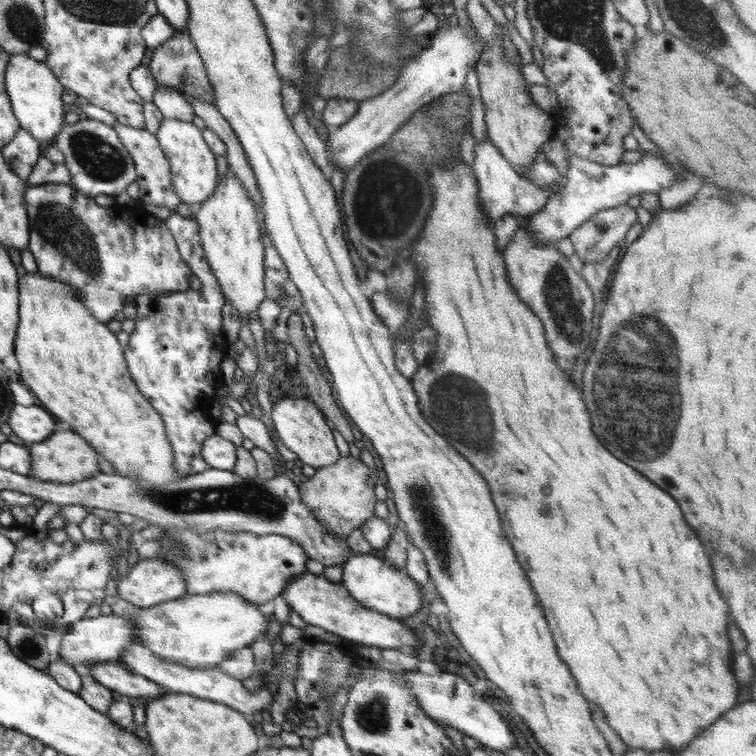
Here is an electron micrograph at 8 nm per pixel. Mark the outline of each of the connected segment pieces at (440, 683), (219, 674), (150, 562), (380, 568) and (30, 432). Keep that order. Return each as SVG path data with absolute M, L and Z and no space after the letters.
M400 671L400 677L406 681L409 691L416 697L418 706L436 722L443 722L444 726L458 729L464 736L476 738L484 746L494 750L504 750L517 746L517 739L498 711L498 707L490 699L480 701L474 697L472 685L460 676L441 673L436 676L424 672Z
M139 643L126 647L126 650L122 651L122 656L117 661L126 665L130 671L157 682L159 685L166 686L168 692L191 694L206 700L221 702L248 716L256 711L269 709L273 701L273 695L266 685L260 688L259 691L252 693L242 685L241 680L228 676L218 666L190 669L154 655L154 652Z
M142 558L126 571L127 573L122 576L119 576L119 573L116 574L116 594L118 598L130 602L133 606L146 609L186 595L186 585L181 570L161 558Z
M372 551L363 555L351 556L343 564L340 582L346 587L354 601L366 609L376 610L388 617L410 617L423 605L422 588L409 575L405 578L401 569L403 568L396 568L388 564L383 560L381 553Z
M16 403L10 411L7 423L18 438L29 444L42 442L54 433L56 421L40 406Z

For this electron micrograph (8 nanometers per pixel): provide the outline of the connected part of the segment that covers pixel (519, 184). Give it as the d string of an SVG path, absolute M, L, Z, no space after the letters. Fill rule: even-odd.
M488 136L474 147L474 164L471 166L474 177L478 181L479 202L483 206L483 212L491 220L496 222L504 215L515 215L525 218L527 215L540 210L548 202L550 192L544 188L536 188L530 180L524 179L509 166L502 154L488 141Z

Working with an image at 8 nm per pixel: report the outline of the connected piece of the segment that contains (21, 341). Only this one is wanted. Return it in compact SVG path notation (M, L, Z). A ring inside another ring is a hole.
M26 273L19 278L19 303L14 354L20 364L22 380L42 406L58 421L66 422L69 430L84 438L100 456L112 462L117 475L134 477L152 486L184 479L175 469L174 449L166 436L163 418L134 384L116 335L79 302L76 290L51 276Z

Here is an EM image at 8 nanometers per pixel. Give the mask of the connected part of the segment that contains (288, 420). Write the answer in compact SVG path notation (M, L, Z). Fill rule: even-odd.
M299 394L293 398L296 399L282 396L273 402L271 414L278 438L288 450L292 450L298 456L303 464L308 464L315 469L332 466L341 457L334 442L332 426L326 420L323 412L312 401L308 401Z

